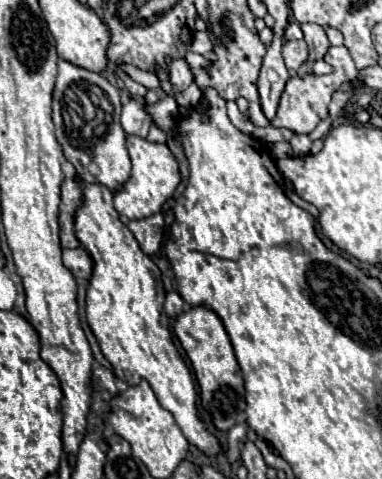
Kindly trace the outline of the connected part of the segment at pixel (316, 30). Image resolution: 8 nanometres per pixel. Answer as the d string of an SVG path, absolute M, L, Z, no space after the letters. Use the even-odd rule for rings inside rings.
M304 23L300 27L304 31L304 41L306 41L308 49L310 49L310 61L308 61L308 65L314 65L316 61L324 59L324 55L328 53L328 47L330 47L328 37L326 37L326 33L324 33L324 29L320 25Z

